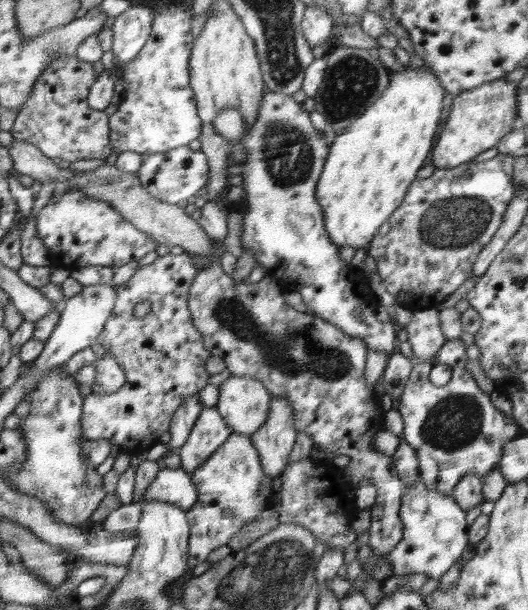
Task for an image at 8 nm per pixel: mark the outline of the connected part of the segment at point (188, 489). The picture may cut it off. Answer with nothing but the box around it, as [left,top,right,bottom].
[138,465,199,510]

